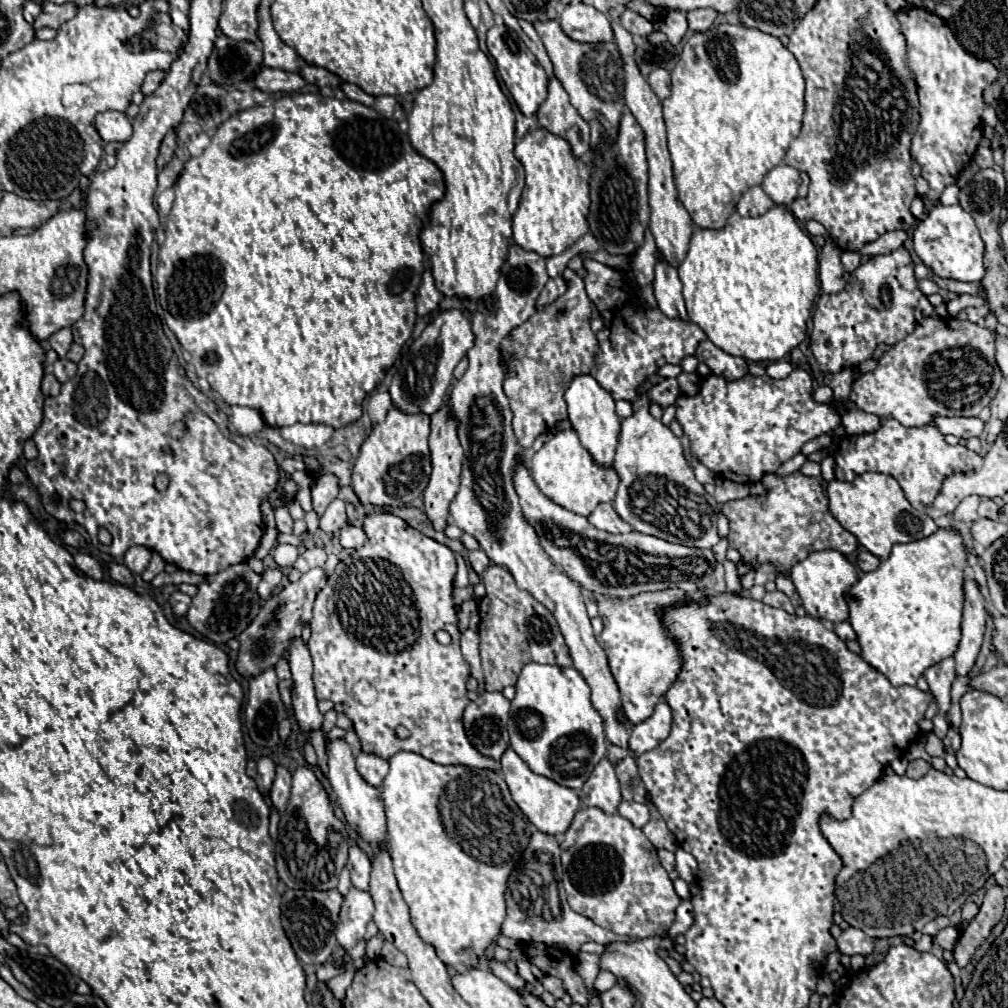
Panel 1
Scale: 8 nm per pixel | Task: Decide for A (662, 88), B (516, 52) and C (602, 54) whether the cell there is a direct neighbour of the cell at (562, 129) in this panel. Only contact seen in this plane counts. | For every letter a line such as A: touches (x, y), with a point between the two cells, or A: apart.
A: apart
B: touches (545, 98)
C: touches (569, 100)

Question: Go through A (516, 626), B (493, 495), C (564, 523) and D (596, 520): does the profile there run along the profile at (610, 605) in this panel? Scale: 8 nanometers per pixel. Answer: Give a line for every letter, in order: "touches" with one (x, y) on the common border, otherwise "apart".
A: apart
B: touches (611, 673)
C: touches (654, 591)
D: apart

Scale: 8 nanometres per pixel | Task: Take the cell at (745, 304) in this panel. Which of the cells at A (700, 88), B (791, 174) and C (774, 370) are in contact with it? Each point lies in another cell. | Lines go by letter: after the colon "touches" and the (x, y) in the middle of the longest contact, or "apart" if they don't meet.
A: touches (715, 229)
B: touches (781, 205)
C: touches (773, 361)

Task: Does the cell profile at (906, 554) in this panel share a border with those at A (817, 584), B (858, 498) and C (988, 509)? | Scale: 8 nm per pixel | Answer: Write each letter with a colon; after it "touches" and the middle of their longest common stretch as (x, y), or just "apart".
A: touches (851, 598)
B: touches (908, 541)
C: apart

